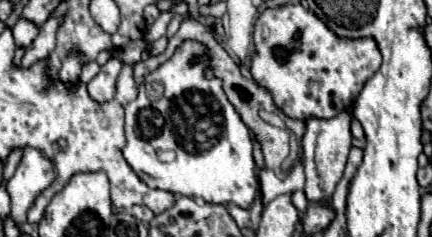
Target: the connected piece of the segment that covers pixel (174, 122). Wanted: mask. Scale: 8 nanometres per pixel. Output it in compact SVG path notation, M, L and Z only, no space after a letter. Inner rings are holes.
M184 42L168 62L144 78L138 98L126 106L124 158L150 188L204 198L210 204L234 202L250 210L258 192L250 132L228 102L220 80L204 78L206 64L206 48ZM146 144L154 150L174 150L176 160L160 164L144 150Z

